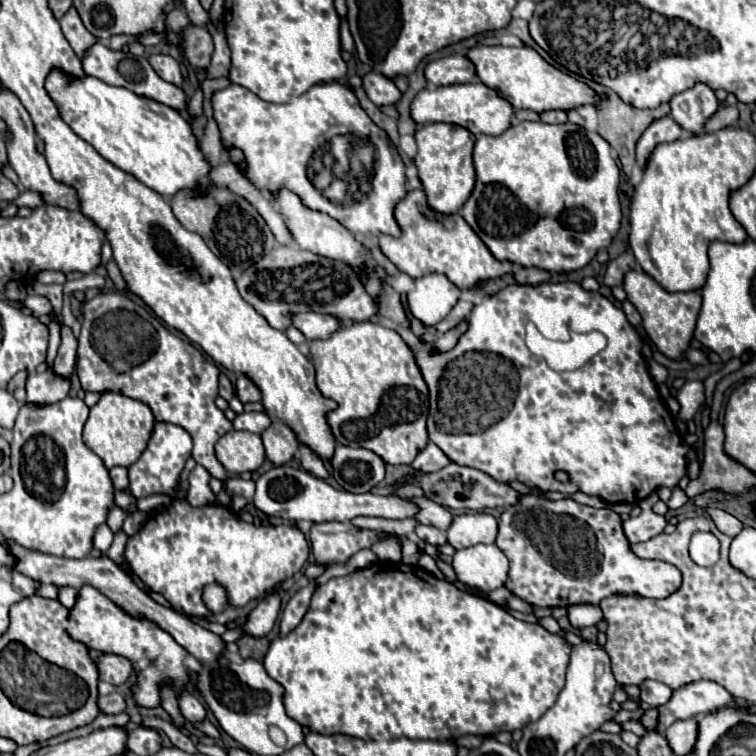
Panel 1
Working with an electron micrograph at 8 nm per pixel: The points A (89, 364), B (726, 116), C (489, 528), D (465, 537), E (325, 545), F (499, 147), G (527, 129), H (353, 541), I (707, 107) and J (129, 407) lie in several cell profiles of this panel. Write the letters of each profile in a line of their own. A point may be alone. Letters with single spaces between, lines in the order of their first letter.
A
B
C D
E H
F G
I
J

